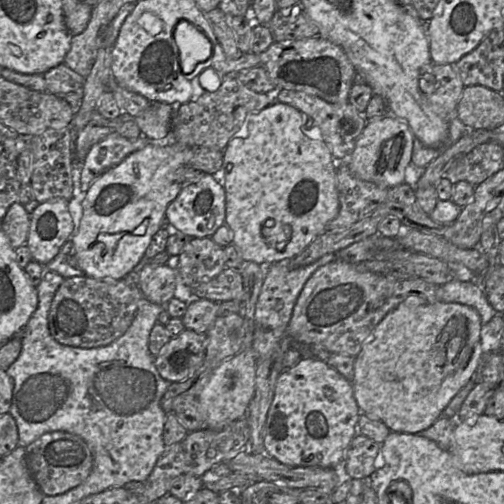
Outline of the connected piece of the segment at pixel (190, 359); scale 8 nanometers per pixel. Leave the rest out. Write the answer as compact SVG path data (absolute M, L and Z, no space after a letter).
M184 329L178 336L171 338L154 360L160 376L168 382L181 382L190 378L202 365L207 346L206 334L198 334Z

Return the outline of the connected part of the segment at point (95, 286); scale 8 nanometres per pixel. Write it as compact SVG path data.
M88 276L64 279L52 300L48 326L51 336L60 344L96 348L106 346L121 337L130 327L138 303L144 297L137 284Z

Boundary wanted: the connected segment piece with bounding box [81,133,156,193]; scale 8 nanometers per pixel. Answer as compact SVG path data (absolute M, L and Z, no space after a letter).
M113 133L105 139L99 141L92 146L89 153L87 154L84 160L84 166L81 173L81 188L86 193L92 186L92 184L105 172L111 168L119 165L127 156L133 152L144 149L149 144L152 144L152 141L156 139L149 139L146 136L139 137L136 140L130 140L125 137Z

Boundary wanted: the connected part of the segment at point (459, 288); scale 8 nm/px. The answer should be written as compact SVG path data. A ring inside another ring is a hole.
M453 279L437 288L437 296L443 302L460 303L475 308L482 326L487 325L498 313L489 303L483 285L471 281Z

